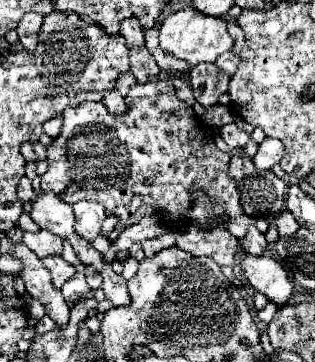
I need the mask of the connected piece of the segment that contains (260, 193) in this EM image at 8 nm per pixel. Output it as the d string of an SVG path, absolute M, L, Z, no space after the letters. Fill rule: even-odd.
M216 137L216 145L224 153L230 153L230 177L234 179L238 191L240 191L240 205L244 209L246 215L254 217L254 219L266 219L272 221L278 217L278 213L284 207L284 195L286 195L286 183L280 181L270 169L268 171L258 171L252 163L252 157L248 157L244 153L244 149L232 149L224 141L222 137Z

